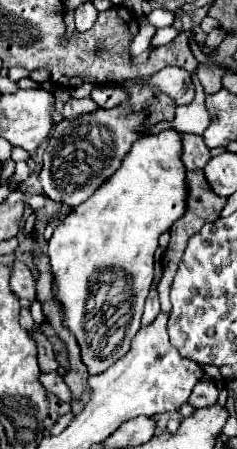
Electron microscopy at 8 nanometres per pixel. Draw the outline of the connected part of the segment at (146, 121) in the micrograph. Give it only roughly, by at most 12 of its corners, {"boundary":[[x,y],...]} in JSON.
{"boundary":[[129,86],[111,110],[63,118],[39,182],[85,202],[155,122],[175,118],[157,88]]}

